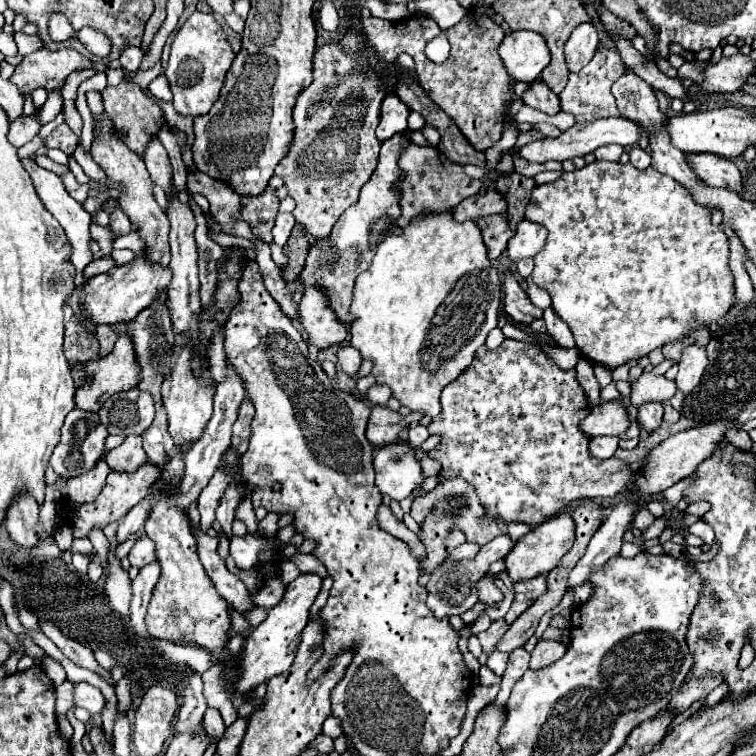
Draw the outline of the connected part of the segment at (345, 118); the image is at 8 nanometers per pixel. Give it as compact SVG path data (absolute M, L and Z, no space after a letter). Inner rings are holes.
M325 44L315 52L313 82L299 92L293 108L293 142L275 168L295 200L295 222L315 238L325 238L347 206L357 202L359 190L371 178L379 158L381 142L375 136L375 126L379 122L379 102L387 88L379 90L363 78L347 78L347 70L351 70L351 62L347 62L347 54L339 50L339 44ZM335 78L343 78L343 86L321 106L311 106L311 98Z

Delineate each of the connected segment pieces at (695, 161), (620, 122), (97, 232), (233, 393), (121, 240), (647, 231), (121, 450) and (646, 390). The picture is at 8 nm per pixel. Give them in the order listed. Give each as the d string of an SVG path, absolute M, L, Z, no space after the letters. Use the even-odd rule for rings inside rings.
M701 152L701 154L685 154L691 170L697 174L699 180L703 180L707 186L713 188L727 188L743 194L743 178L739 168L721 156Z
M605 118L605 120L595 120L595 122L577 122L573 128L569 128L567 132L563 132L559 138L545 138L533 144L527 144L519 150L519 156L527 162L549 162L549 160L557 160L557 162L565 162L571 160L575 156L585 156L595 152L599 146L605 144L621 144L621 146L633 146L639 140L641 130L635 126L635 122L627 122L625 118Z
M91 224L91 236L97 238L97 244L99 244L99 248L101 248L99 256L103 256L103 258L105 258L105 256L111 256L111 238L115 238L113 232L111 232L109 228Z
M229 366L227 380L217 384L217 388L215 388L215 410L213 410L211 420L207 422L207 434L203 434L203 438L199 438L199 442L195 442L195 446L191 446L185 452L185 478L181 482L181 492L173 494L179 508L187 508L187 504L197 500L199 492L207 486L209 478L215 474L215 470L219 466L219 454L223 454L223 450L227 450L227 446L231 444L231 426L237 418L237 410L239 410L239 404L243 402L245 394L247 392L243 390L241 378Z
M131 232L131 234L127 234L127 236L115 238L115 240L113 240L113 248L129 248L129 250L133 250L137 256L141 256L145 244L143 244L143 240L139 238L137 232Z
M595 160L591 164L585 164L581 170L563 172L563 176L557 178L555 182L533 188L527 210L525 210L525 218L537 224L543 224L549 232L541 252L533 258L535 268L533 268L531 280L535 284L539 280L537 286L549 292L553 300L551 308L571 328L579 354L593 364L617 368L629 360L639 360L647 356L651 350L661 348L667 342L675 342L687 336L691 330L697 330L699 326L709 326L717 322L719 318L723 318L723 314L731 310L735 302L735 290L731 290L731 270L727 270L727 238L723 238L723 230L711 222L711 210L707 206L699 206L695 198L691 196L691 190L675 182L675 178L669 178L667 174L659 174L655 168L637 170L631 164Z
M127 436L121 446L107 452L105 460L115 472L135 472L147 460L141 436Z
M643 372L633 384L631 384L631 404L639 408L647 402L659 402L671 400L677 392L677 386L673 380L667 380L665 376L655 376L651 372Z

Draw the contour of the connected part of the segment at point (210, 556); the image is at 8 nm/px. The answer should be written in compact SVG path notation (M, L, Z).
M197 530L197 546L199 546L199 558L201 564L205 568L205 572L209 574L209 578L213 580L217 592L237 610L237 612L245 612L249 608L253 608L253 600L249 600L247 588L245 584L227 570L225 562L219 558L217 554L217 538L211 538L207 534L203 534L201 530Z

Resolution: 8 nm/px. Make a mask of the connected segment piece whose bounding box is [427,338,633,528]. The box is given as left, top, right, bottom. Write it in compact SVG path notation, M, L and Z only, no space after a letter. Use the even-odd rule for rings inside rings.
M505 338L505 340L503 340L503 344L501 344L497 350L489 350L487 346L481 346L481 348L475 352L475 360L473 360L473 364L471 364L471 366L467 366L467 370L463 370L463 374L461 374L455 382L451 382L451 386L447 386L447 388L443 390L443 394L441 394L441 406L443 406L441 414L439 414L437 418L433 418L433 420L431 420L431 424L427 426L429 434L437 434L437 436L441 436L441 442L439 442L439 444L437 444L437 446L429 452L429 458L433 458L435 462L439 462L439 464L441 464L441 472L437 474L439 484L443 484L445 480L457 478L457 476L461 476L463 480L467 480L467 482L475 488L475 492L477 492L477 496L479 496L479 500L481 500L481 504L483 504L483 508L485 508L485 518L487 518L487 520L501 520L501 522L523 522L523 524L529 524L531 528L535 528L535 526L539 526L541 522L545 522L549 516L559 514L559 512L561 512L567 504L571 504L571 502L575 502L575 500L587 500L587 498L613 498L613 496L623 494L623 492L627 492L627 490L631 488L631 482L633 482L633 470L631 470L627 464L623 464L623 462L621 462L621 460L617 460L617 458L597 460L597 458L591 458L591 456L589 456L589 448L587 448L589 438L587 438L585 434L579 434L579 422L581 422L581 420L589 414L589 402L587 402L587 396L585 396L583 388L579 386L579 382L577 382L577 378L575 378L575 368L573 368L573 370L561 370L555 362L551 362L551 360L543 354L541 346L539 346L539 344L535 344L535 342L517 342L517 340L513 340L513 338Z

